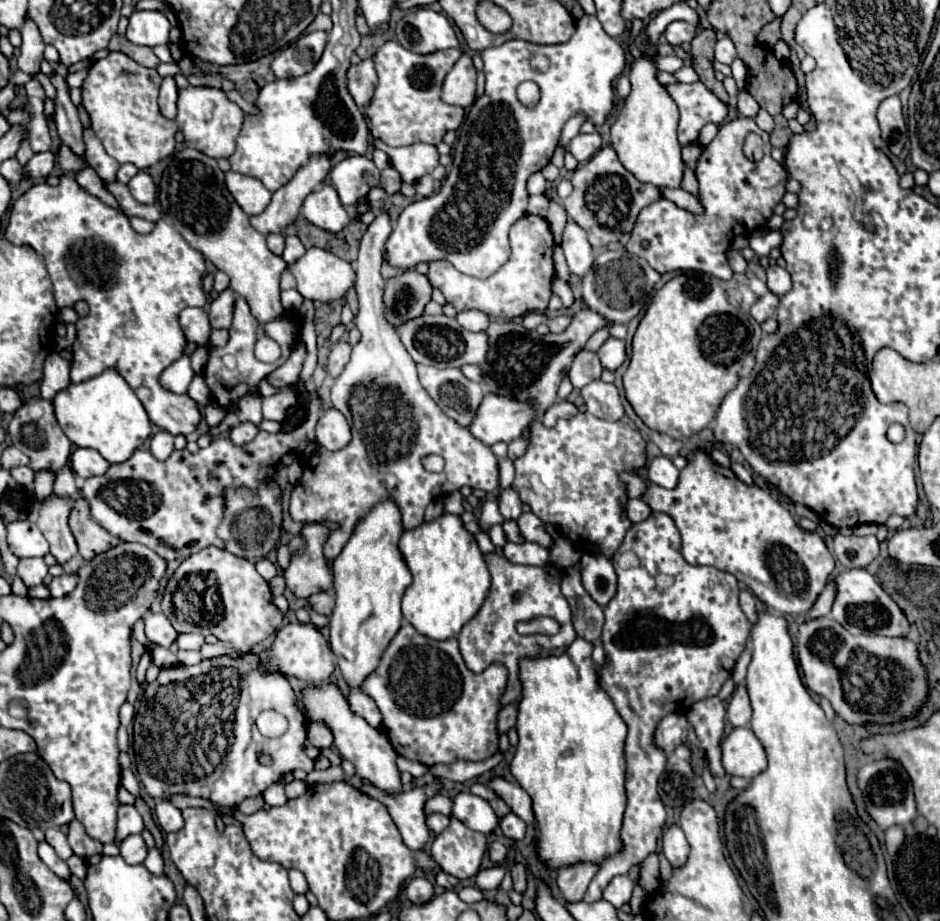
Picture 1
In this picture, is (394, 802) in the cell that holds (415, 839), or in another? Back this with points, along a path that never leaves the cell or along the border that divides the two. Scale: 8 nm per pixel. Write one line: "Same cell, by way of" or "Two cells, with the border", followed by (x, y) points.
Same cell, by way of (412, 839)

